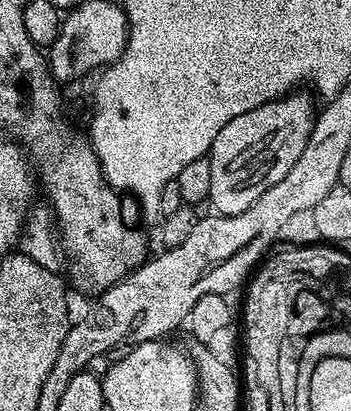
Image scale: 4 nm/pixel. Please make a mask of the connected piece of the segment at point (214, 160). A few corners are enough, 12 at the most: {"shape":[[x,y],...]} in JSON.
{"shape":[[286,94],[218,132],[208,202],[246,212],[294,168],[318,113]]}

